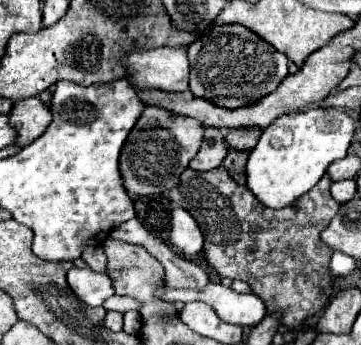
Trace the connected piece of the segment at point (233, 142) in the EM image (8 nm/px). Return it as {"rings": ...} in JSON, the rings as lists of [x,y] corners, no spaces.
{"rings":[[[238,127],[238,129],[230,129],[226,133],[226,143],[232,149],[238,149],[238,151],[250,151],[258,143],[260,135],[262,135],[262,129],[260,127],[256,127],[256,129],[252,129],[252,127],[240,129]]]}

